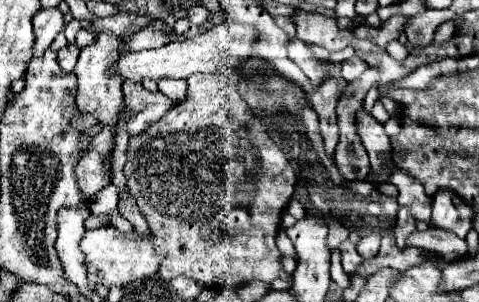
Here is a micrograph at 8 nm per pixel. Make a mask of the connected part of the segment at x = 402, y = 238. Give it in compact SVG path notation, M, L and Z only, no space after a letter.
M400 208L398 222L396 222L396 228L394 228L394 234L396 234L396 240L398 240L400 248L406 248L406 236L412 234L412 232L416 232L414 218L410 216L410 212L406 208Z

